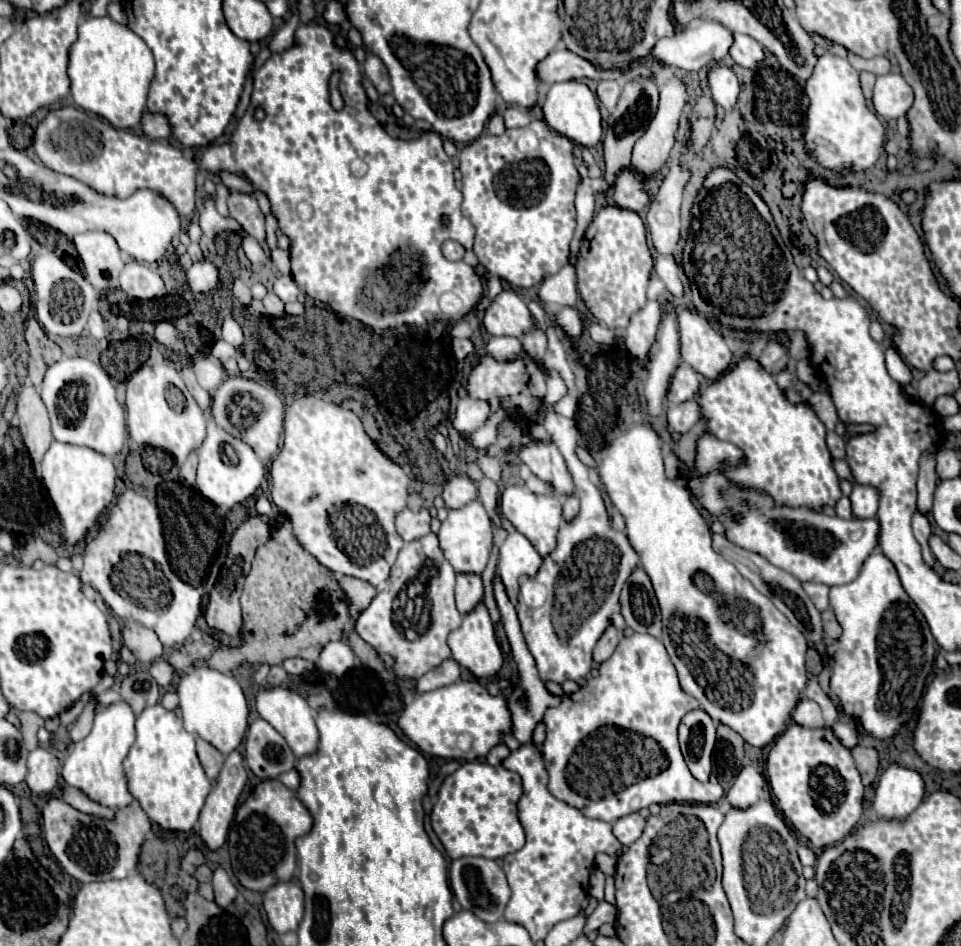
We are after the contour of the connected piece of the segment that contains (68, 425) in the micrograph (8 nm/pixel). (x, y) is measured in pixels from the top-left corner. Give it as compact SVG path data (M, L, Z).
M65 357L53 363L47 369L41 397L47 405L53 437L57 441L91 447L107 457L115 457L123 449L127 441L125 413L117 403L115 387L101 365L83 357Z

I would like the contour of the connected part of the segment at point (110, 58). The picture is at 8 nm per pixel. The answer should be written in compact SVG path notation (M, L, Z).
M87 17L79 25L79 37L69 49L71 95L77 107L107 119L117 129L137 129L153 79L151 49L129 27L109 17Z

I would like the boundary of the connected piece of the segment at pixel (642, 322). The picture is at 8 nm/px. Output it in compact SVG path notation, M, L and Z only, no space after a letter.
M649 301L643 309L639 309L631 317L631 323L625 331L625 345L633 357L645 359L651 343L655 341L659 321L661 321L661 307L657 301Z

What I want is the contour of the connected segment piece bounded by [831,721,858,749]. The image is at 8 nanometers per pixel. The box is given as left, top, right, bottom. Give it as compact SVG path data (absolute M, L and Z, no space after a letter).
M837 721L833 726L831 726L834 733L840 739L840 741L845 745L847 748L852 748L858 743L858 735L855 730L855 727L844 723L841 725L839 721Z

